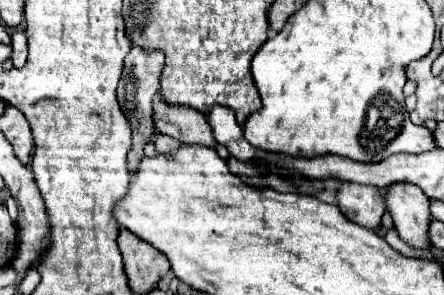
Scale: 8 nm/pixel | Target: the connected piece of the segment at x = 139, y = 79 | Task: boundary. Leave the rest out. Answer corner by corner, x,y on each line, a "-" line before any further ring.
132,46
130,54
124,58
124,72
118,82
118,102
124,112
124,116
130,120
132,126
132,148
128,152
128,168
134,172
138,168
138,162
144,158
144,144
154,138
154,122
152,122
152,96
160,88
160,72
164,66
164,54
160,50
146,52
140,46

